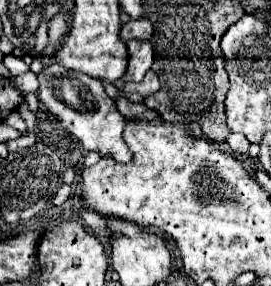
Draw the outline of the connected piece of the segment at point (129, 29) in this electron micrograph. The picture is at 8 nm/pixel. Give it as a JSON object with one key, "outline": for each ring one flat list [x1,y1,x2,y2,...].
{"outline":[[144,16,136,18,136,20,130,20,122,26,122,40,128,42,132,38,138,38,138,40,148,40,152,36,152,22]]}

